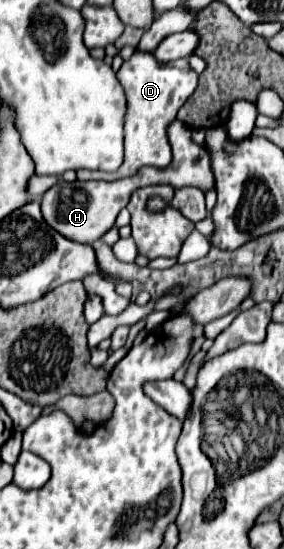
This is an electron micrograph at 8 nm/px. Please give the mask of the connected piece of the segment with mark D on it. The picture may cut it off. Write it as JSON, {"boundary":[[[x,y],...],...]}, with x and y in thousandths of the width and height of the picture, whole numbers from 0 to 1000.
{"boundary":[[[475,93],[454,111],[433,111],[426,126],[412,129],[412,144],[433,155],[447,177],[447,206],[440,206],[440,290],[433,301],[405,315],[271,315],[278,330],[363,326],[405,330],[454,319],[475,319],[482,308],[511,301],[539,304],[588,304],[602,297],[602,264],[588,253],[588,231],[616,220],[630,195],[673,177],[694,158],[694,137],[665,122],[665,107],[616,107],[602,115],[560,115],[532,97]]]}

